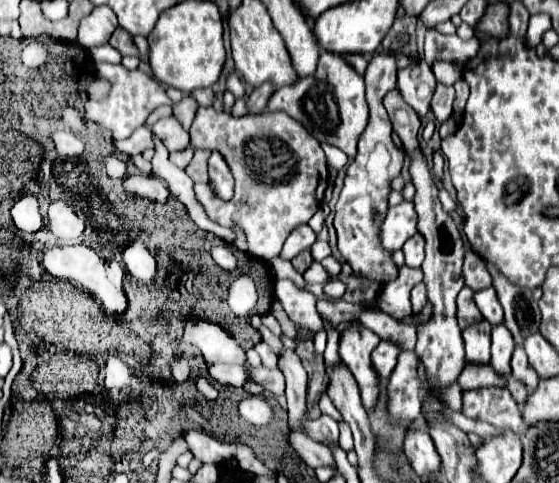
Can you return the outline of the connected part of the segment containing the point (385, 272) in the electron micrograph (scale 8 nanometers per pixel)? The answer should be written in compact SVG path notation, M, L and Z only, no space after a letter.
M376 55L364 73L366 79L366 101L370 107L368 127L360 135L358 155L348 165L342 193L336 203L334 227L338 233L338 249L352 271L374 283L390 283L398 277L398 267L392 259L392 251L382 247L380 227L388 213L388 197L392 193L392 179L400 175L404 165L404 153L392 141L392 123L382 105L386 93L396 89L396 59L392 55Z

